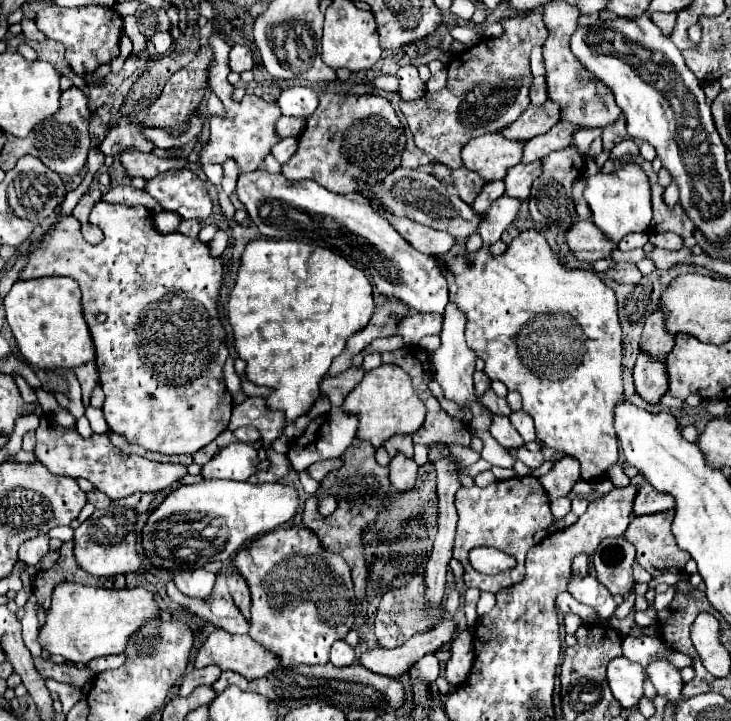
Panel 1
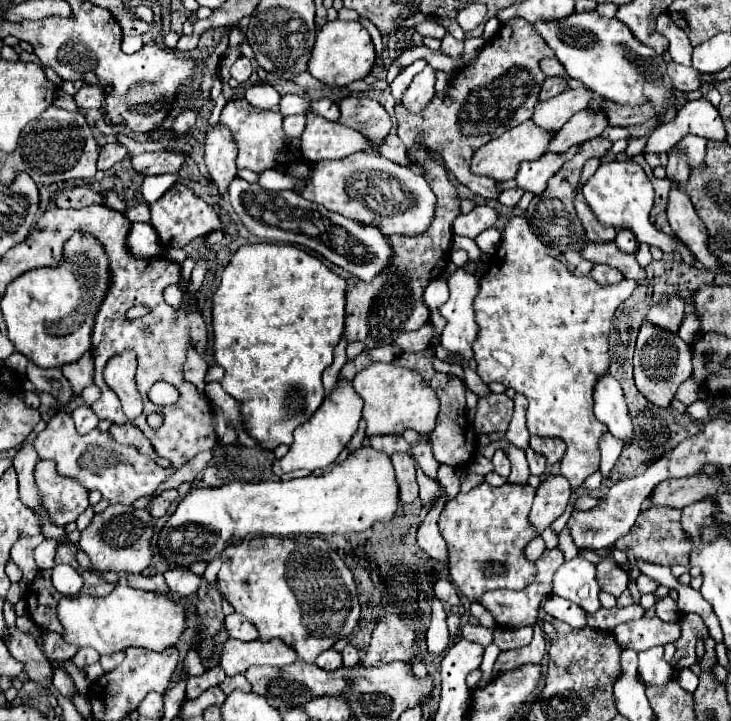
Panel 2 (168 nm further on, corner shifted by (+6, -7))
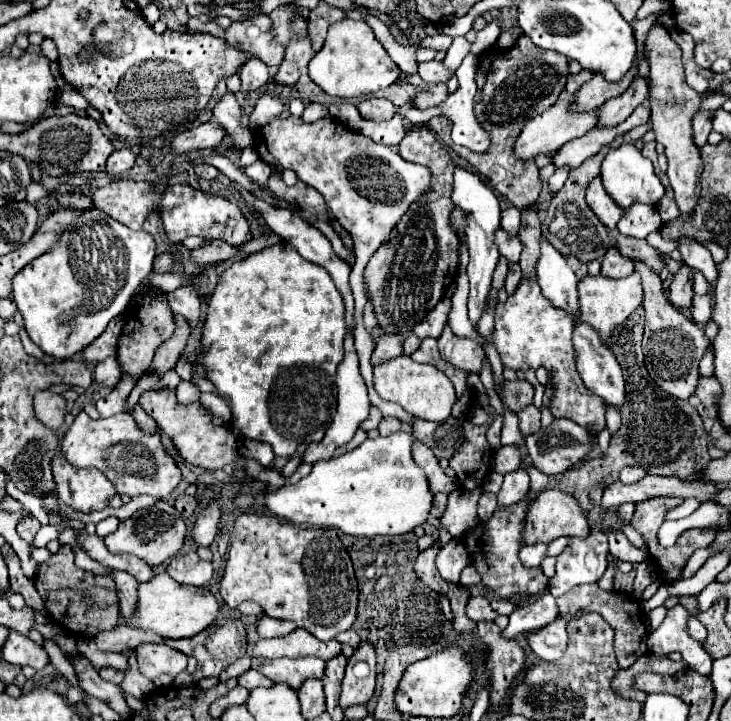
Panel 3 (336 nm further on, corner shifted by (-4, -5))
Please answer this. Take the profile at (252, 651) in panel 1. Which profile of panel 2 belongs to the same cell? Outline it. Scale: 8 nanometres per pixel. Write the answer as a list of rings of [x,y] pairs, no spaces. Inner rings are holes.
[[[228,638],[222,646],[222,658],[218,664],[226,676],[234,676],[244,674],[250,666],[286,666],[296,660],[294,650],[280,640],[240,642]]]

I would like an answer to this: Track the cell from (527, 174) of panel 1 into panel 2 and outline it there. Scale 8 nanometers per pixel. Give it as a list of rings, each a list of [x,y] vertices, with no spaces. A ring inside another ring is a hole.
[[[570,148],[564,154],[544,154],[542,158],[534,160],[534,162],[522,162],[516,174],[516,186],[522,188],[524,192],[532,192],[532,194],[542,194],[542,190],[546,188],[546,182],[550,178],[550,174],[554,174],[558,170],[558,166],[562,166],[568,158],[572,158],[576,154],[576,148]]]

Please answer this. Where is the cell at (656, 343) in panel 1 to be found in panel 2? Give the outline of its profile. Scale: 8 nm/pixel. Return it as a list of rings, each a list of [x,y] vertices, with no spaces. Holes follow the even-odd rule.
[[[670,296],[666,302],[660,302],[656,306],[652,306],[652,310],[648,312],[646,320],[662,330],[670,330],[670,332],[678,332],[682,320],[684,320],[684,300],[678,296]]]

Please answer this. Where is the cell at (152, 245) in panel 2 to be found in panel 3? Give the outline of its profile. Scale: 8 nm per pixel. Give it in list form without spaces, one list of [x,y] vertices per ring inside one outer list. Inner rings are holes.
[[[94,206],[84,210],[72,224],[68,224],[68,228],[64,228],[60,240],[56,242],[56,248],[32,260],[12,280],[14,300],[32,342],[56,360],[66,360],[82,352],[104,332],[104,328],[116,314],[122,314],[126,310],[138,284],[152,272],[154,250],[154,238],[148,232],[134,232]]]

